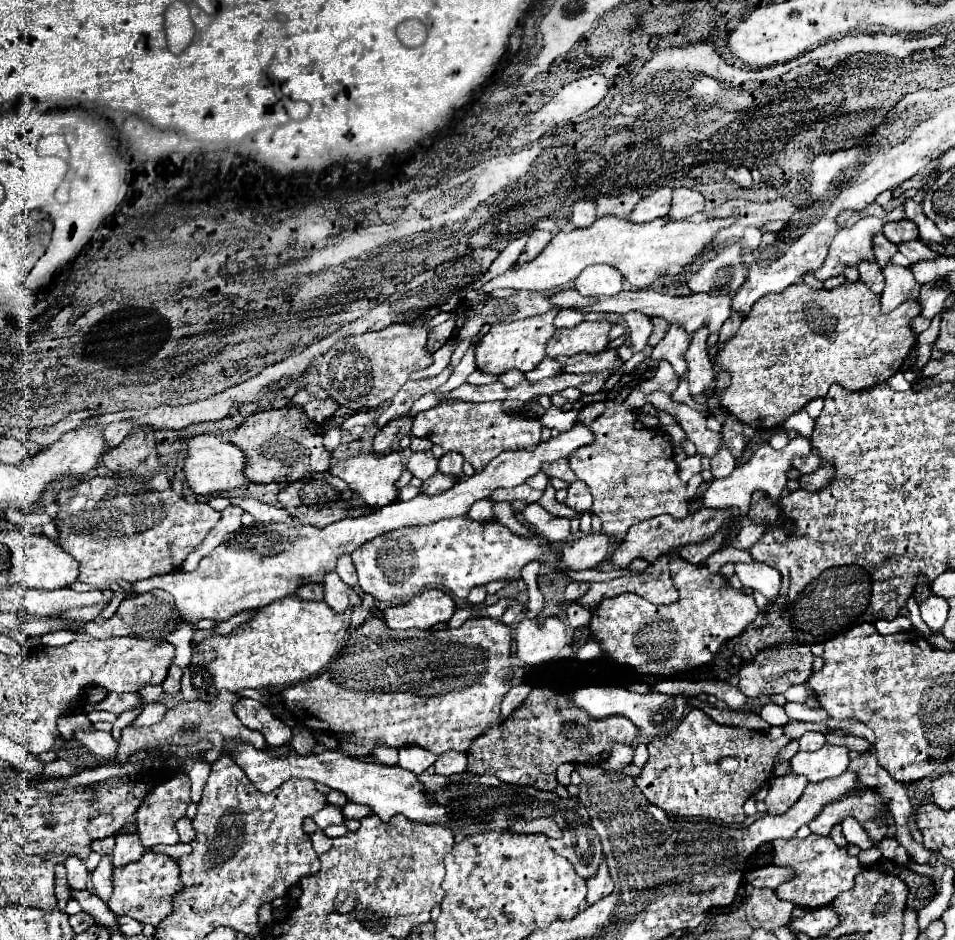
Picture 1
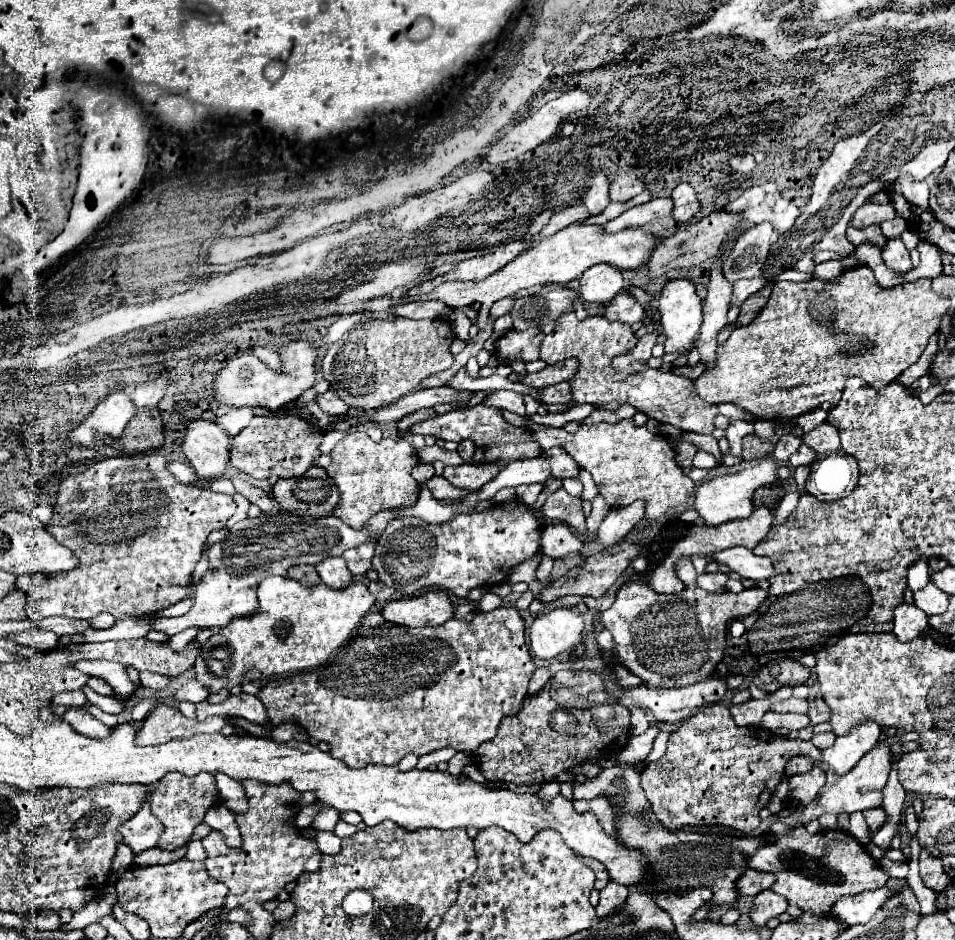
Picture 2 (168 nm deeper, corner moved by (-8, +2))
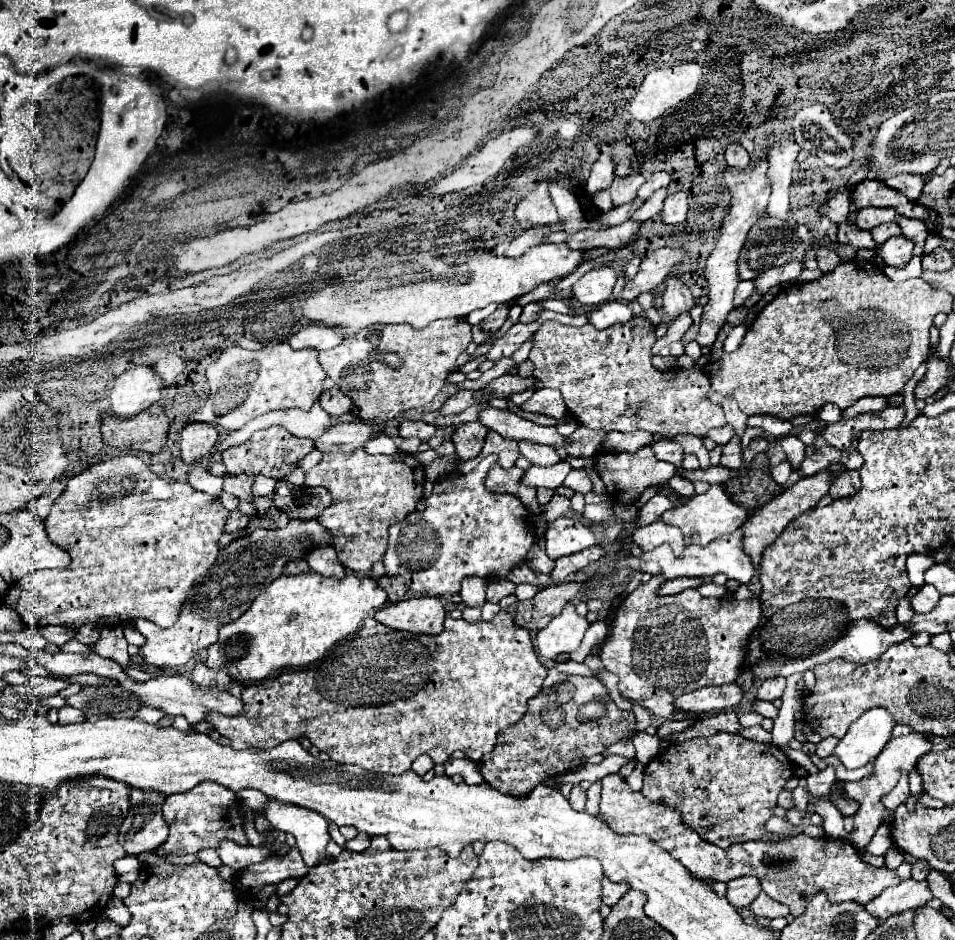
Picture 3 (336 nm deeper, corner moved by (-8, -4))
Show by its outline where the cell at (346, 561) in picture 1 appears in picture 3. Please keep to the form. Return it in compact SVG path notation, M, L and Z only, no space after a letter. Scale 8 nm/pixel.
M354 449L350 453L324 453L322 461L306 471L304 487L322 485L332 495L332 505L318 515L318 523L332 535L332 547L338 553L338 561L354 573L370 573L370 567L380 561L388 547L388 527L404 519L408 513L416 511L416 503L424 489L424 467L414 455L368 455L364 449Z

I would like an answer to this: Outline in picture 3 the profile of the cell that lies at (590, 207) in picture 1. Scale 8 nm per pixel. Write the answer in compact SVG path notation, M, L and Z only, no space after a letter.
M602 155L594 165L592 165L592 171L590 171L590 177L586 181L586 191L588 195L596 195L598 191L602 189L608 189L612 185L612 179L614 179L614 161L610 155Z

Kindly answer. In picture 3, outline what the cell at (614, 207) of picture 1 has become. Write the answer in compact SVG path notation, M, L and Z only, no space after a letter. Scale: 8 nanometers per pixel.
M636 173L636 175L628 175L628 177L614 177L614 183L610 185L610 195L612 195L612 203L614 207L630 203L636 199L636 191L644 185L644 175Z

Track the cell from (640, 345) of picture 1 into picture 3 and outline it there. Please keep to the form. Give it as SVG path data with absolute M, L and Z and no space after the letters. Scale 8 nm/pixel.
M610 301L610 303L604 303L596 309L592 309L590 313L586 311L586 317L588 321L596 327L596 329L606 329L614 323L626 323L628 319L632 319L632 309L628 303L620 303L620 301Z

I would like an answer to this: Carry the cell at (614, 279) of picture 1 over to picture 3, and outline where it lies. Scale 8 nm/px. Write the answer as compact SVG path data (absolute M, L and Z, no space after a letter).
M608 265L588 271L582 279L578 279L572 287L574 297L582 305L602 305L608 301L616 283L616 271Z

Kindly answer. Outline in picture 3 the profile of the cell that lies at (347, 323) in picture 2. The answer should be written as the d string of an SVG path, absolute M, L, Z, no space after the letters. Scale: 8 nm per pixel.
M288 343L246 351L228 347L208 367L208 401L204 409L191 413L187 422L216 423L226 431L236 431L250 419L276 409L310 409L322 393L326 371L318 363L316 349L294 351Z

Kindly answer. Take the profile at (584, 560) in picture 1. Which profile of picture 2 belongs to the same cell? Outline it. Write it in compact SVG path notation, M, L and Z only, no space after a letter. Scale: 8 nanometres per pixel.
M634 501L628 507L610 509L610 513L604 517L598 529L594 543L598 543L600 547L610 547L622 541L628 535L628 531L642 519L642 515L644 515L644 501Z

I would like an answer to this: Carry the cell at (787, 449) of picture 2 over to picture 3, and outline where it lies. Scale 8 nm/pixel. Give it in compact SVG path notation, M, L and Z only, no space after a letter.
M780 463L780 465L776 465L776 467L772 467L772 479L778 483L778 485L782 485L788 477L790 477L790 473L792 473L792 467L790 467L790 463Z

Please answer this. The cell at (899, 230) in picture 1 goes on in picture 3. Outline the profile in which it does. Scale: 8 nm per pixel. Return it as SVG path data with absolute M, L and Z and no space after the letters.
M882 223L878 227L874 227L872 231L872 239L876 245L882 245L886 239L894 237L894 235L900 235L900 227L896 223Z

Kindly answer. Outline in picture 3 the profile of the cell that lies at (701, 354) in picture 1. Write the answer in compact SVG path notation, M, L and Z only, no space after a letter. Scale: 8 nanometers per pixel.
M766 155L760 157L760 161L756 163L756 167L752 169L726 169L724 171L724 183L732 195L730 199L730 207L728 207L728 213L722 221L722 227L720 227L720 237L714 245L714 251L710 253L708 261L706 261L706 281L708 281L708 303L704 305L704 313L702 313L702 323L700 323L700 331L698 331L698 337L696 341L702 345L702 347L710 347L718 335L718 329L726 323L726 315L734 309L732 305L732 299L734 299L734 291L736 291L736 285L740 283L738 279L738 255L740 255L740 249L746 241L746 235L750 231L750 227L758 221L758 217L764 215L766 211L766 205L768 205L768 197L770 197L770 181L766 177L766 171L768 171L768 161L766 161Z

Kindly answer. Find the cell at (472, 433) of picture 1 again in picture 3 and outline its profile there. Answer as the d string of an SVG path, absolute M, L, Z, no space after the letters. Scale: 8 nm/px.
M402 421L400 423L400 437L404 437L404 439L408 439L408 437L418 437L418 439L422 439L422 441L426 441L428 437L432 437L434 435L434 431L436 431L436 427L434 425L428 425L428 423L424 423L424 421Z

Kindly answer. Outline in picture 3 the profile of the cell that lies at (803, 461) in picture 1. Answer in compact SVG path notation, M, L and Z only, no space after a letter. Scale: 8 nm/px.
M794 435L782 437L782 439L780 439L780 445L782 445L782 451L786 451L786 453L790 455L792 467L794 467L794 469L800 467L802 459L804 459L804 449L806 449L806 445L804 445L798 437L794 437Z

